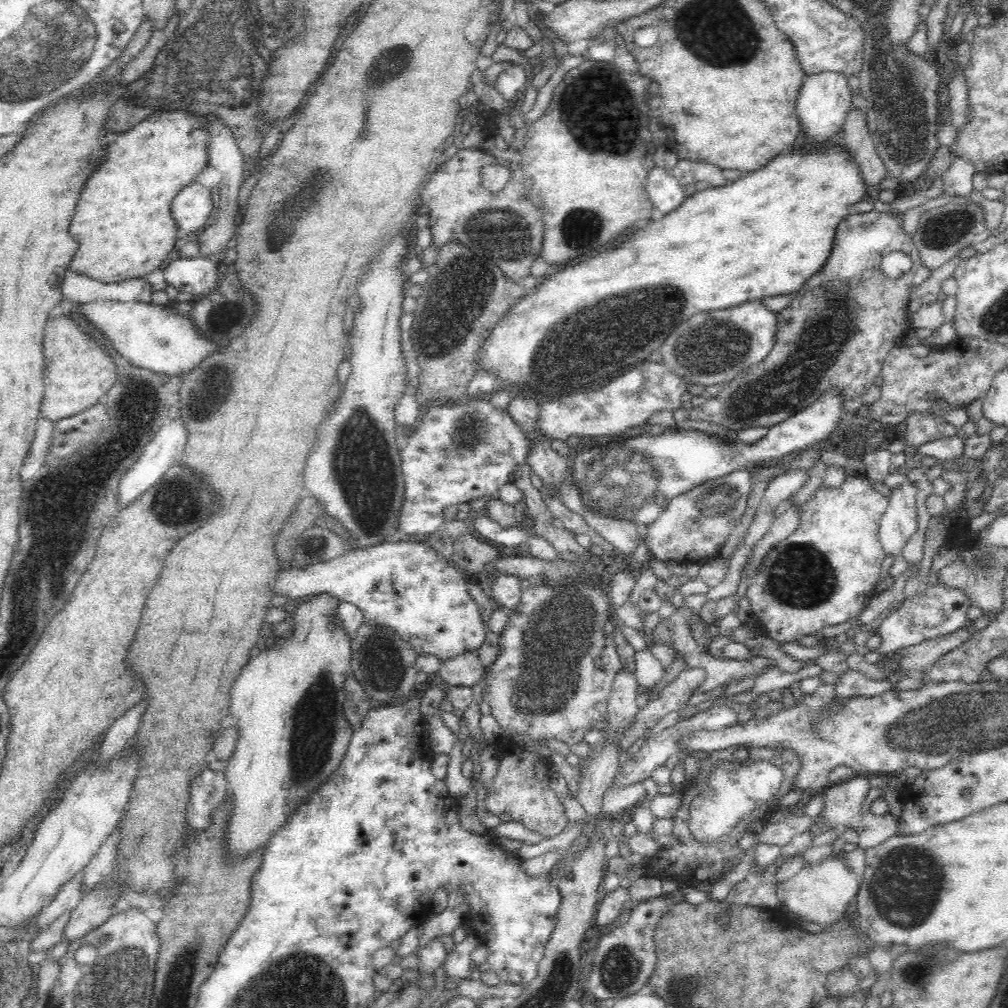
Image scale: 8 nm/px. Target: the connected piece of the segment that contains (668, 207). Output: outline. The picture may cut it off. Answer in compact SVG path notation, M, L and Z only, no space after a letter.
M654 166L653 170L650 170L645 187L653 208L660 210L662 214L676 210L687 198L682 186L663 167Z

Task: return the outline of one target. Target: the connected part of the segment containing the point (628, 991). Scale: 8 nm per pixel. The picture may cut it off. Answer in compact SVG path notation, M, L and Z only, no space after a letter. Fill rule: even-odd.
M677 891L663 892L656 898L640 901L632 906L632 910L629 910L620 922L613 923L613 926L609 926L605 932L601 932L600 940L597 939L598 946L596 946L591 972L585 979L586 991L592 992L599 1003L606 998L616 1000L644 991L644 986L649 982L649 978L657 966L657 942L654 939L654 932L656 932L658 922L665 918L680 900L680 893Z

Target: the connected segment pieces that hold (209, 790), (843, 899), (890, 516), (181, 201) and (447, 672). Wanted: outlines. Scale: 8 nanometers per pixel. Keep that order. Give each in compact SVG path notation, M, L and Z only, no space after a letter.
M204 768L190 780L189 790L185 824L191 830L206 830L212 812L228 792L225 771Z
M829 854L816 865L804 865L795 876L787 881L778 882L775 888L784 910L823 928L845 919L846 908L858 890L859 882L856 875L845 865L843 854L840 857Z
M906 481L891 491L886 491L889 503L879 524L879 535L885 554L894 558L899 555L906 542L918 530L916 494L918 484Z
M188 184L182 188L174 202L172 202L172 218L174 218L179 237L186 239L188 234L192 234L204 227L204 222L208 220L212 210L212 194L204 186Z
M466 651L456 658L441 661L438 670L440 682L446 682L448 686L476 686L484 674L479 653Z

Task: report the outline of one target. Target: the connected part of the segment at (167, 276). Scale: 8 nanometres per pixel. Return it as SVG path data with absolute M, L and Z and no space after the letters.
M179 256L164 266L162 275L169 286L177 288L180 292L189 292L197 299L217 287L219 271L212 257Z

